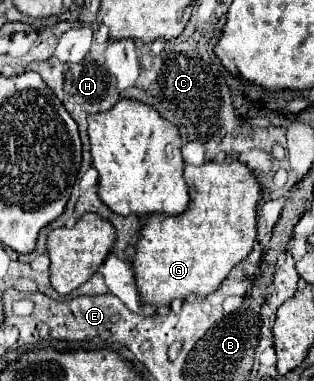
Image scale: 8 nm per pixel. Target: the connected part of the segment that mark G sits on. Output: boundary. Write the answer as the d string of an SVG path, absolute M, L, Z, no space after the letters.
M238 160L220 162L220 164L204 162L202 166L188 164L184 168L184 178L190 188L188 210L178 216L152 214L148 222L142 226L142 236L136 242L136 254L130 258L140 296L144 304L152 308L168 306L176 298L186 300L190 292L194 292L200 298L212 294L224 282L230 270L250 254L252 244L256 240L256 232L258 232L256 210L258 210L258 202L262 200L262 188L258 178L246 164Z

